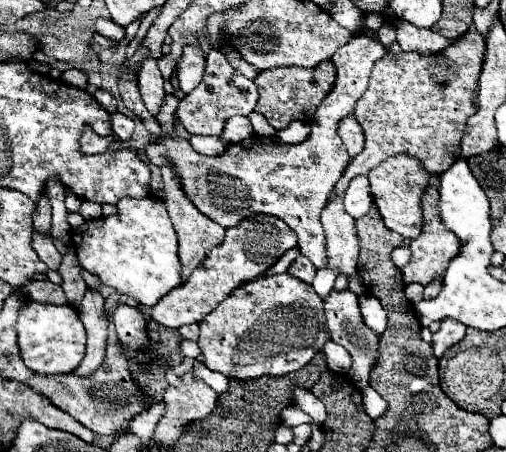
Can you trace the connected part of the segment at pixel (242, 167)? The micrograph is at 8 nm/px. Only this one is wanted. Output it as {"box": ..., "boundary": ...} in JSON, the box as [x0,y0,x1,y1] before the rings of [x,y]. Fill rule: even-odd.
{"box":[146,36,384,268],"boundary":[[[352,36],[348,44],[338,48],[332,56],[336,68],[334,88],[318,106],[312,132],[302,144],[286,144],[280,138],[252,134],[242,142],[228,144],[222,154],[204,156],[198,154],[186,138],[166,136],[152,142],[146,148],[146,156],[152,164],[176,166],[182,192],[204,216],[218,222],[222,228],[232,228],[254,214],[270,214],[284,220],[296,232],[300,252],[316,264],[316,268],[322,268],[322,264],[326,264],[326,252],[320,212],[328,202],[330,188],[334,188],[338,176],[342,176],[342,168],[346,168],[350,160],[336,134],[338,120],[354,112],[354,104],[368,88],[370,72],[382,56],[384,46],[376,36]]]}

